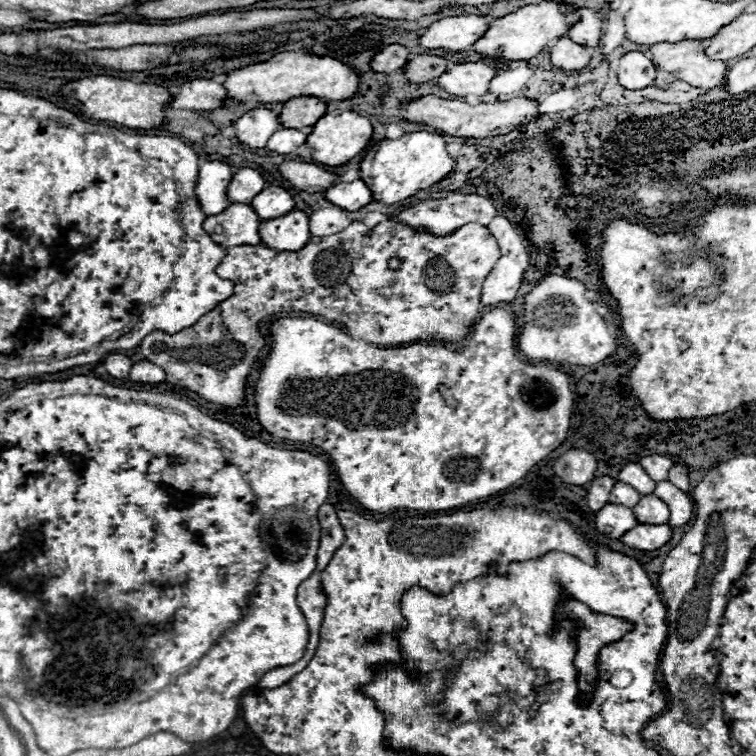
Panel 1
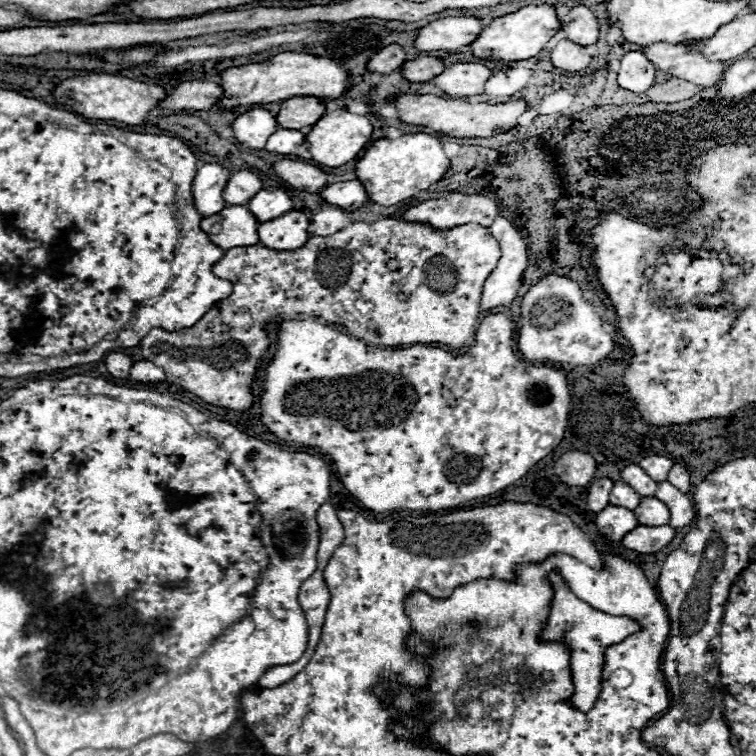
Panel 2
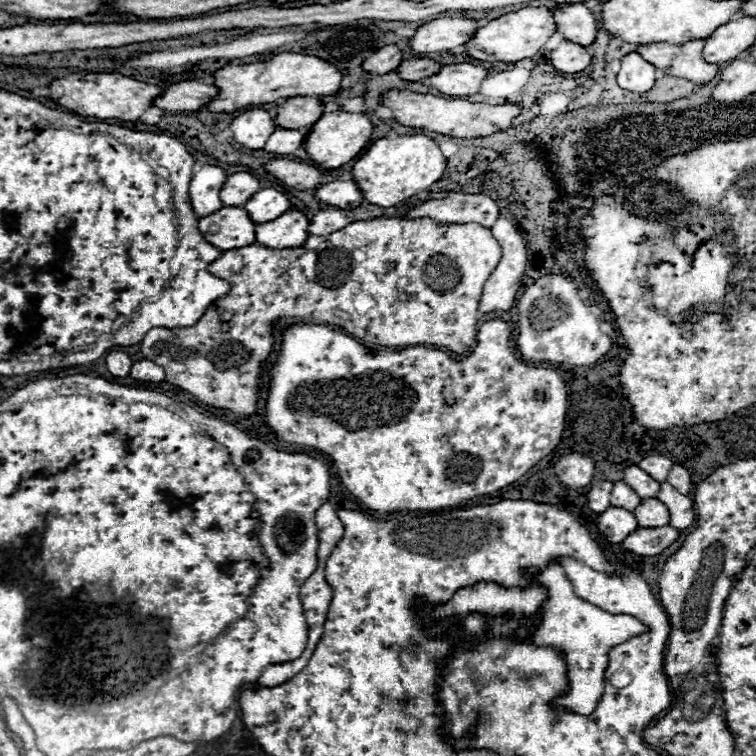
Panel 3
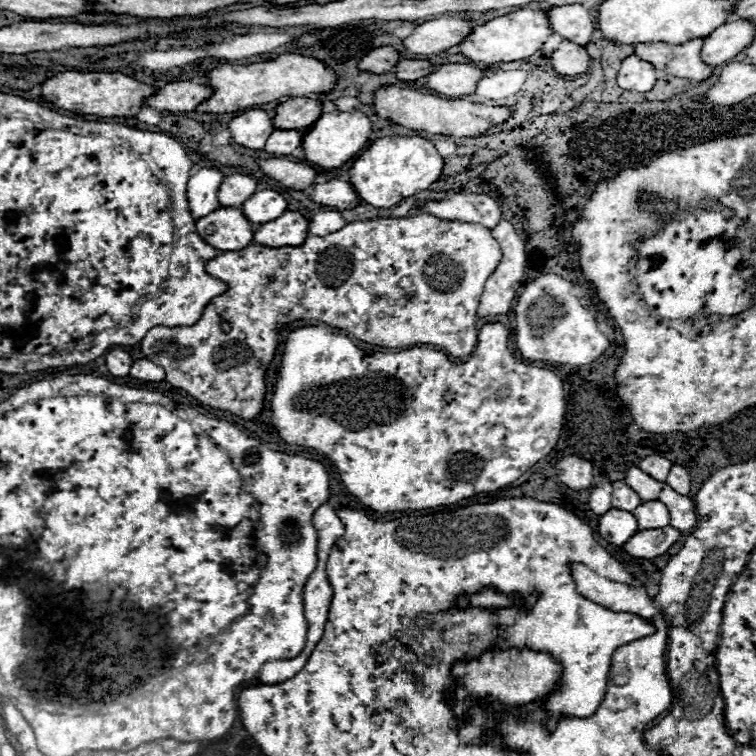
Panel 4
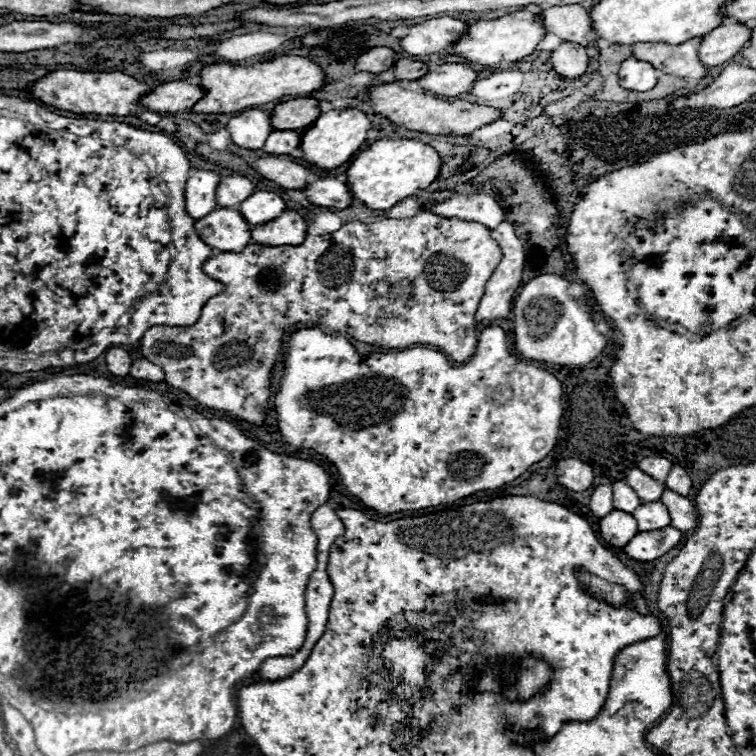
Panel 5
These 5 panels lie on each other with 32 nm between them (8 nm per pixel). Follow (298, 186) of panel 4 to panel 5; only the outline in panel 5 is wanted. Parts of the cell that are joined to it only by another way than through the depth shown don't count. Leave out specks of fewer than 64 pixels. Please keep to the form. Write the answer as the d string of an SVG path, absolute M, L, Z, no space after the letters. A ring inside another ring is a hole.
M258 158L252 160L250 166L266 180L276 182L282 188L290 188L290 190L300 190L308 184L308 176L312 174L308 168L288 162L288 160L280 160L280 158Z

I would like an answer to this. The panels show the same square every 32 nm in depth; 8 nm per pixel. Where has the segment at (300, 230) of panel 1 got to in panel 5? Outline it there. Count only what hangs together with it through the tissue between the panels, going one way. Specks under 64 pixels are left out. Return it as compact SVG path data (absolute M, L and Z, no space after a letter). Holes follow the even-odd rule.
M282 212L274 222L252 228L252 242L264 246L298 246L306 238L306 222L296 212Z

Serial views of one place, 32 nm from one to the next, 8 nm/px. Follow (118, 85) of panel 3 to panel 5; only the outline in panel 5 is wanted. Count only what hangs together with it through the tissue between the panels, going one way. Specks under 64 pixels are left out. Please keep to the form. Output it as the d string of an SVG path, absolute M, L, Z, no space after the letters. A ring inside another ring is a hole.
M54 70L44 78L36 80L26 88L34 98L58 108L76 114L118 114L128 116L130 104L138 104L140 96L150 92L150 88L128 74L122 72L78 72L78 70Z

